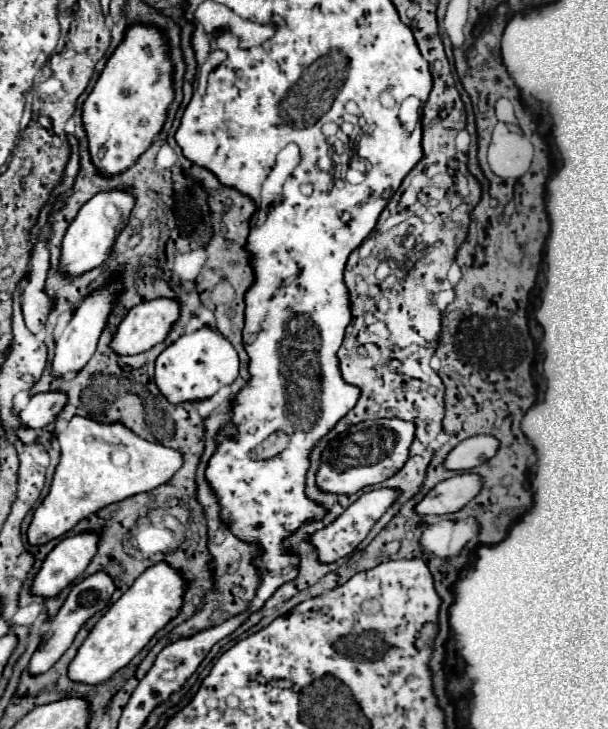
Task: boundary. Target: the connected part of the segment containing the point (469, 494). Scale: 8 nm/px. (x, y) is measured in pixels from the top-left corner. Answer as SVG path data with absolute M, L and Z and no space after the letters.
M457 474L429 490L429 494L415 506L415 512L421 516L457 512L467 502L471 502L479 494L479 490L481 478L477 474Z

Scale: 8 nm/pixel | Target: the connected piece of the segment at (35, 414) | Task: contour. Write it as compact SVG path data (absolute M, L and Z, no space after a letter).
M45 392L45 394L31 396L29 404L19 412L21 426L41 430L43 426L55 420L55 416L61 412L65 402L67 396L61 392Z

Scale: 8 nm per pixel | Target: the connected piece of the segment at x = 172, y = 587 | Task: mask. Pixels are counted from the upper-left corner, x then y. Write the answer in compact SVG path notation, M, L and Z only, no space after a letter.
M159 562L147 568L93 626L77 650L77 656L69 664L69 678L73 678L73 682L85 684L101 684L109 680L117 670L131 662L131 658L155 636L157 630L161 630L171 618L179 614L185 588L185 580L167 564Z

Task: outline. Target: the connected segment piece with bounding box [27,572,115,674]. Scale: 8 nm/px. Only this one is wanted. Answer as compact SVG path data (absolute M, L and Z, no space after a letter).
M97 572L97 574L89 576L87 580L75 584L75 586L71 588L67 600L63 602L61 610L57 612L57 616L49 622L49 630L45 632L45 636L43 636L39 648L35 650L35 654L33 654L33 658L31 658L29 666L27 666L27 672L29 672L29 674L43 674L45 670L49 670L49 668L65 654L65 650L73 644L73 638L77 636L77 630L79 630L95 612L103 610L103 608L109 604L113 592L115 592L115 584L113 584L113 580L111 580L105 572Z

